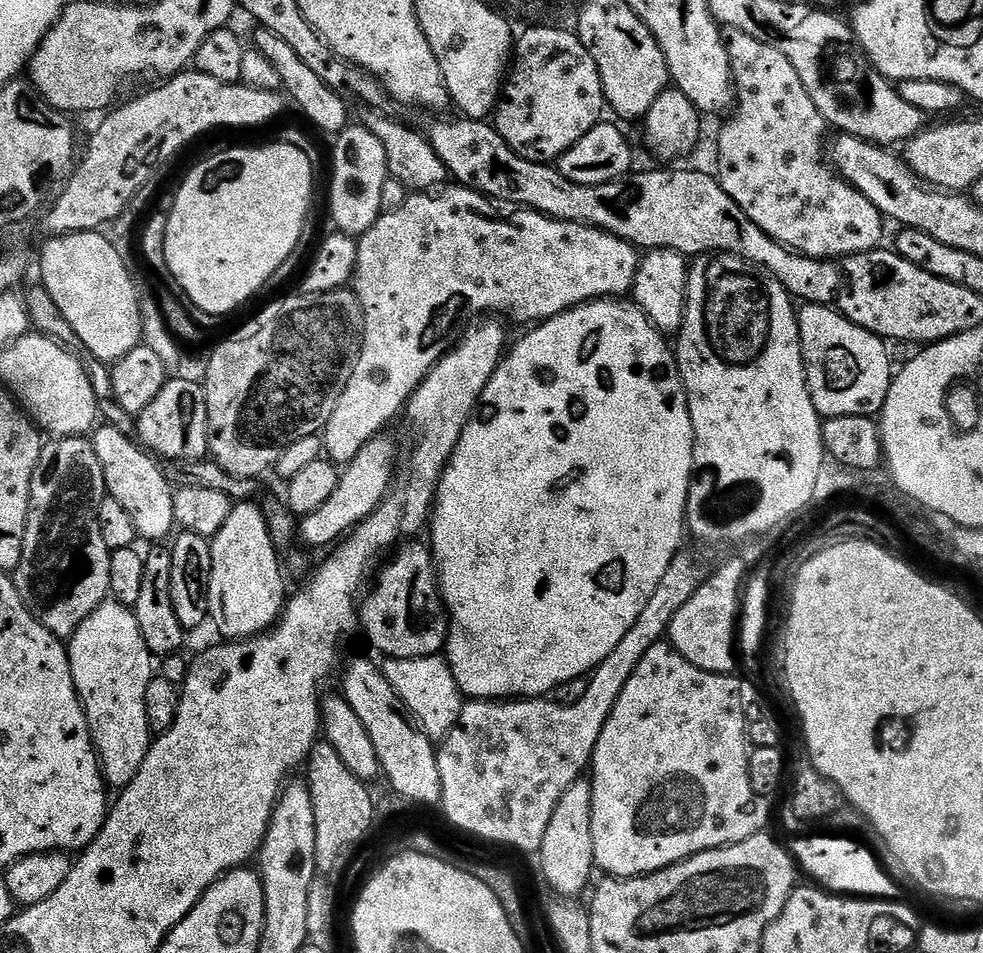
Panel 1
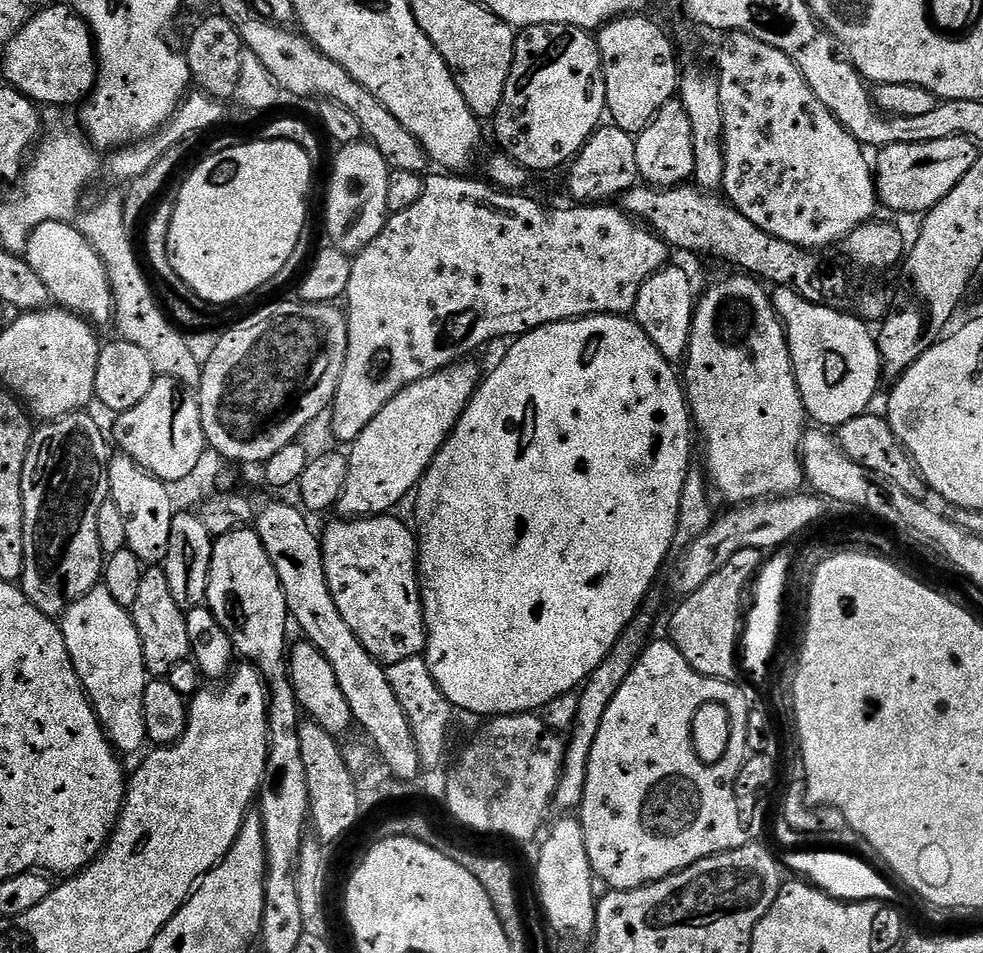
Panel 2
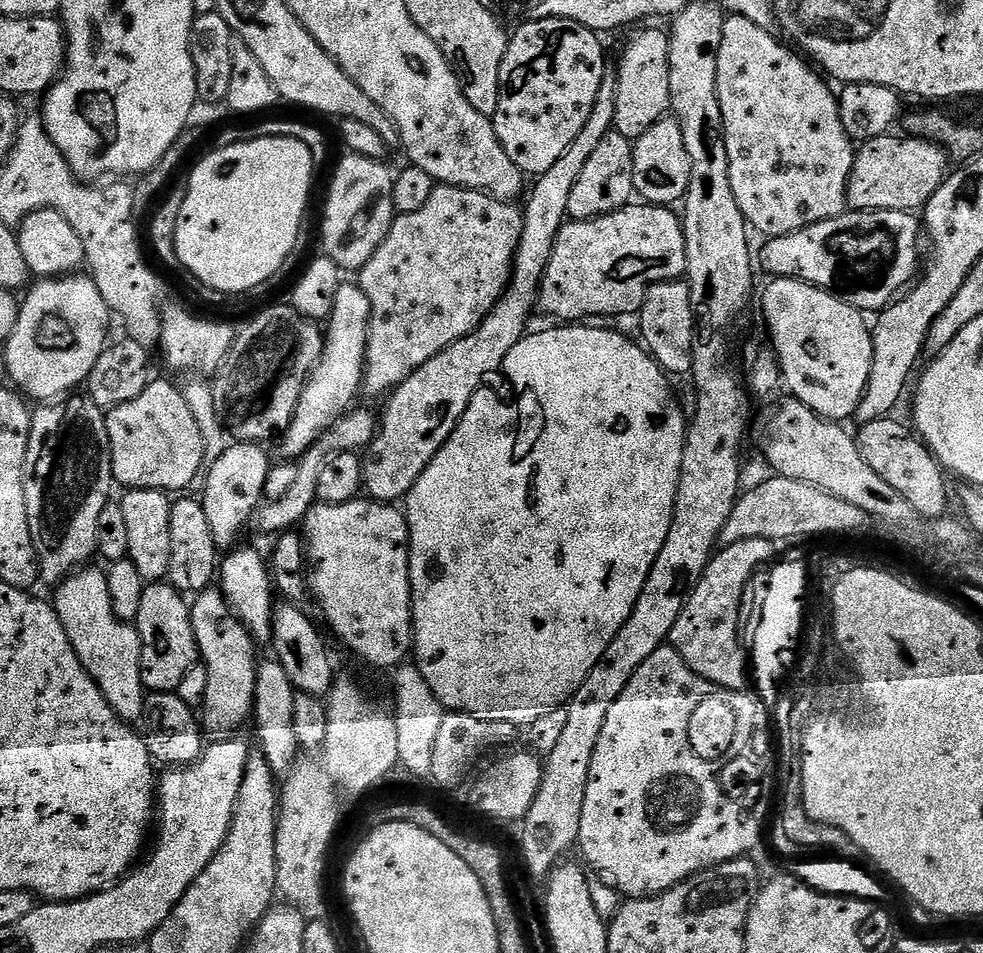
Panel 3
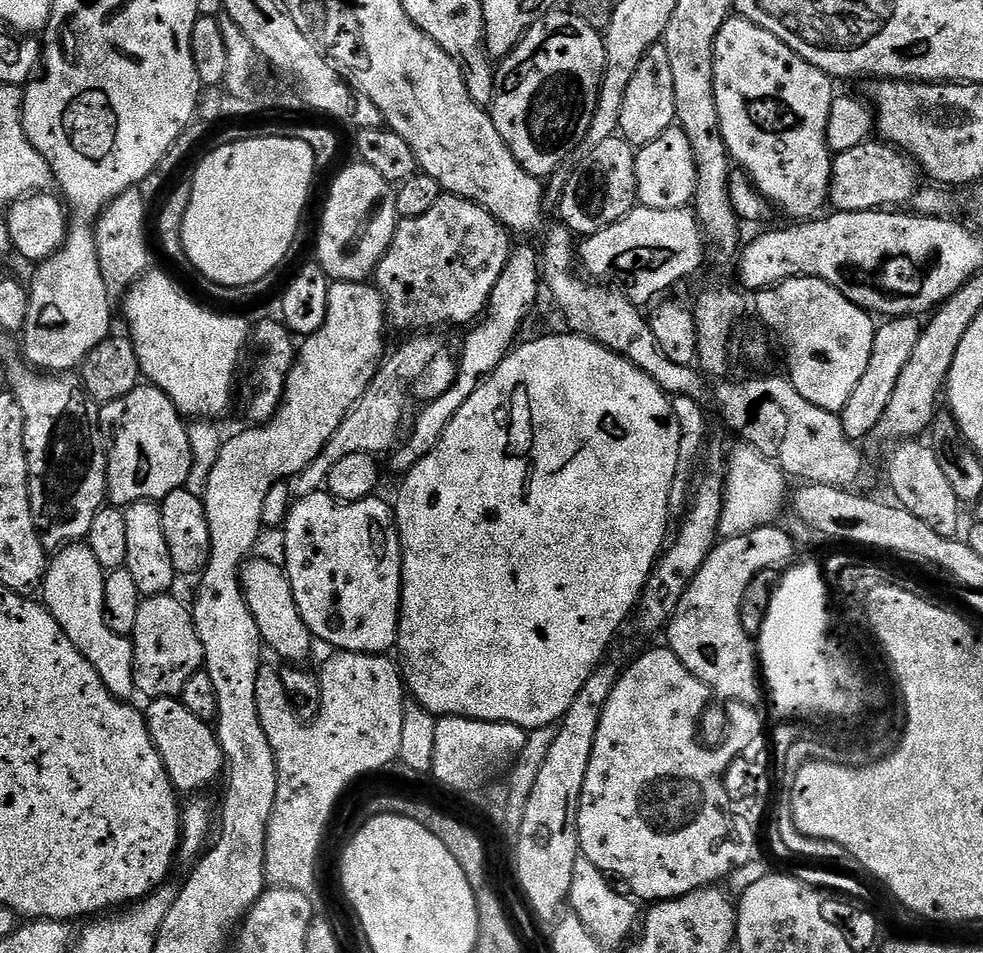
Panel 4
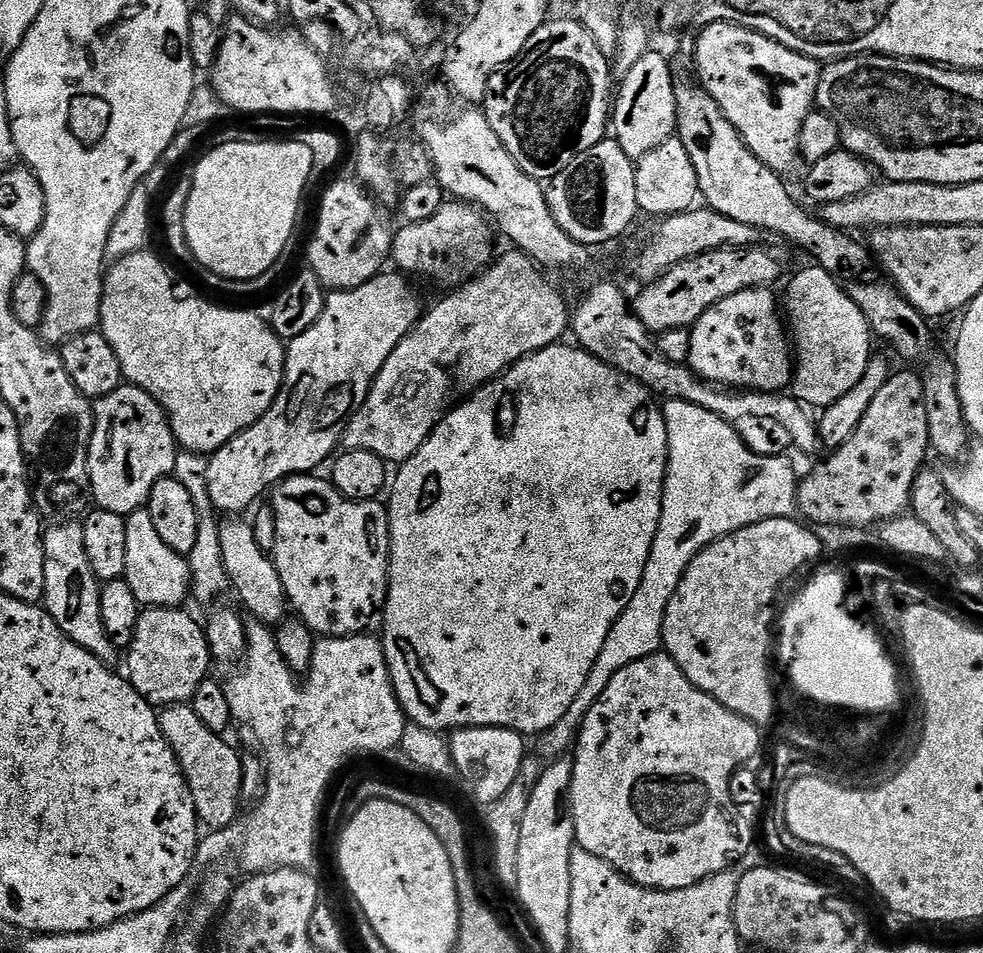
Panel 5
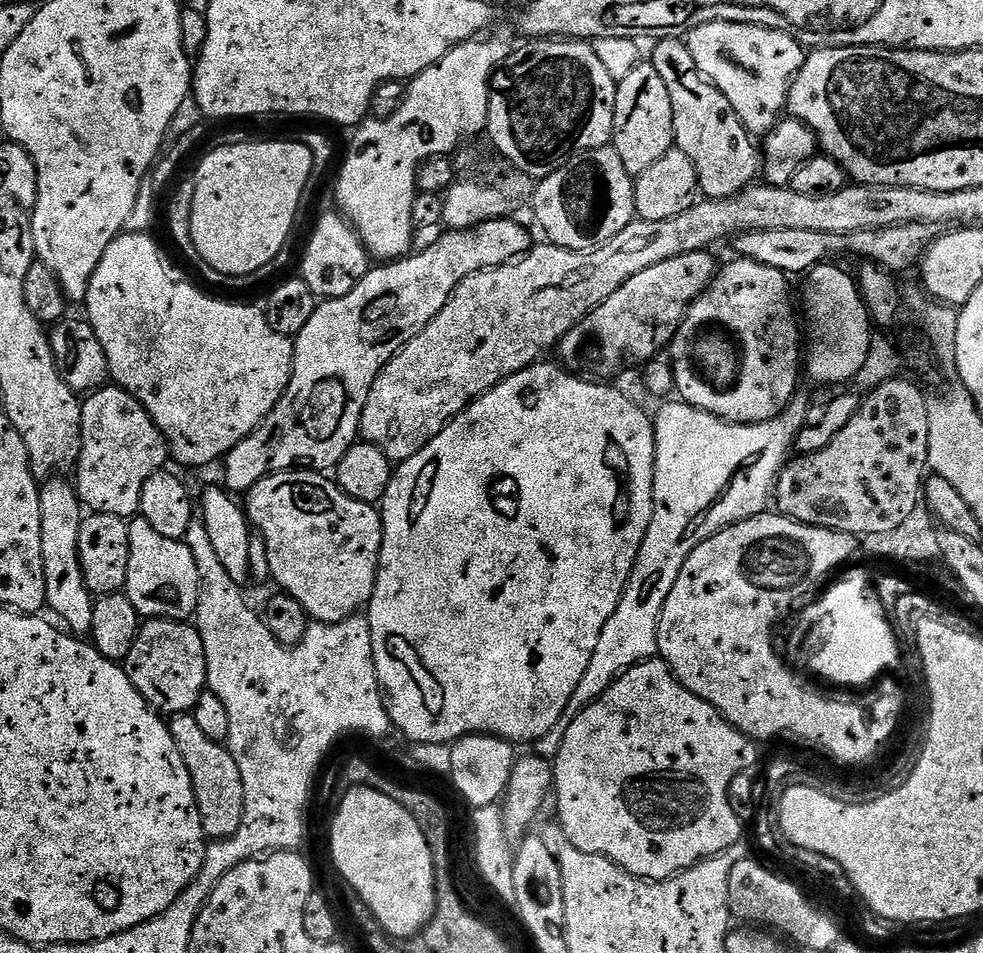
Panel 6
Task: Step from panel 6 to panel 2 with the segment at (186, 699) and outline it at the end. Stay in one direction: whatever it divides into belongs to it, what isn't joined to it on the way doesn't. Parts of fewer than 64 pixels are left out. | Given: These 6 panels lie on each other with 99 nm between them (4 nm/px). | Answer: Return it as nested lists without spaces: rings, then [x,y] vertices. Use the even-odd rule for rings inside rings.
[[[145,567],[138,599],[130,611],[142,642],[144,665],[153,677],[167,677],[168,672],[178,666],[178,662],[189,659],[192,643],[188,633],[188,617],[185,609],[180,608],[178,602],[174,602],[174,594],[170,594],[170,582],[166,582],[163,567]]]

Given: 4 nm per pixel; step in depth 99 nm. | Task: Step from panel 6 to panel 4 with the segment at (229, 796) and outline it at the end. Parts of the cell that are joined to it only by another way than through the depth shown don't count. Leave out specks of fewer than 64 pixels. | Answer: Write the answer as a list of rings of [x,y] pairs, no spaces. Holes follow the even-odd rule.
[[[158,696],[151,701],[152,704],[144,712],[144,720],[150,730],[150,738],[166,766],[166,774],[170,782],[175,786],[177,793],[196,792],[192,794],[204,794],[204,791],[215,782],[216,779],[223,777],[226,772],[222,746],[218,742],[212,724],[202,722],[202,718],[194,718],[186,706],[182,706],[180,699],[174,696]]]

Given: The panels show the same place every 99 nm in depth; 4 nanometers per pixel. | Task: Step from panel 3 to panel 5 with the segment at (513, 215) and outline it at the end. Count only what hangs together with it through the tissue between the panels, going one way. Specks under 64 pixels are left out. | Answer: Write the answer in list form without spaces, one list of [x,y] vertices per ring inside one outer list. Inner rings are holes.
[[[446,202],[426,222],[404,224],[395,229],[390,260],[409,277],[421,276],[441,284],[444,290],[455,290],[492,263],[492,232],[494,236],[493,225],[481,209],[467,202]]]

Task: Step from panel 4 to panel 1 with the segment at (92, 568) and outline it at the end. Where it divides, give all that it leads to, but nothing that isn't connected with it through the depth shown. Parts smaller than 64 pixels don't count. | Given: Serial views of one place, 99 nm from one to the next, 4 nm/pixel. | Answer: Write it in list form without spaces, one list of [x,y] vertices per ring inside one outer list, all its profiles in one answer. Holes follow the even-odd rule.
[[[111,598],[101,602],[98,610],[94,610],[90,618],[82,621],[76,633],[67,641],[66,647],[74,686],[88,716],[96,755],[100,757],[100,772],[104,776],[104,783],[109,789],[122,789],[134,778],[134,774],[138,774],[148,753],[148,745],[154,739],[146,718],[146,686],[150,686],[154,675],[152,651],[146,646],[146,638],[142,638],[142,630],[138,630],[135,611]]]

